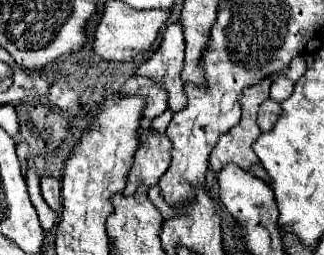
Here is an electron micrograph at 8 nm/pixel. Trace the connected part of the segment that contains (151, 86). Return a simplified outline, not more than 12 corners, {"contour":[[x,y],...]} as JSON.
{"contour":[[132,75],[126,95],[146,95],[144,117],[168,109],[166,89],[156,79]]}

